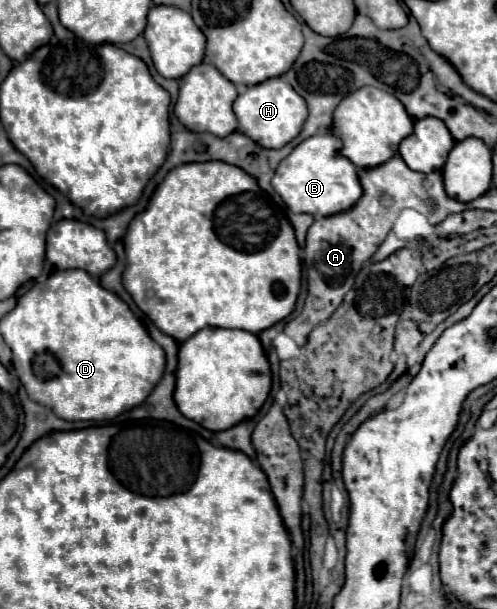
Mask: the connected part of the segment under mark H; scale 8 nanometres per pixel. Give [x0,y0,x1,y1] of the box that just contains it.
[233,77,307,149]

